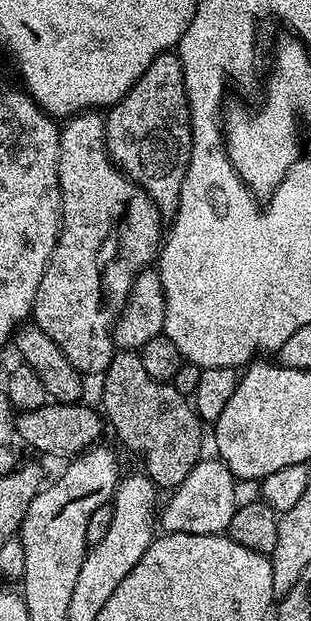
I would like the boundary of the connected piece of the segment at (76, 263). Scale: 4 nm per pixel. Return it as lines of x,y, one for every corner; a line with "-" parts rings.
99,111
81,112
69,119
60,130
58,178
60,179
60,210
62,223
60,237
48,259
38,294
34,298
31,319
52,338
70,364
85,377
99,377
110,366
114,355
112,326
116,323
132,281
148,264
157,259
162,247
160,223
162,217
156,204
141,188
117,168
108,152
104,129
105,117

